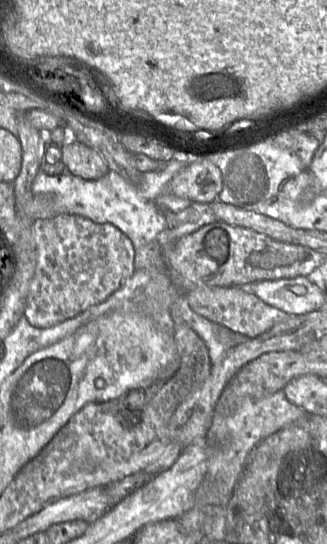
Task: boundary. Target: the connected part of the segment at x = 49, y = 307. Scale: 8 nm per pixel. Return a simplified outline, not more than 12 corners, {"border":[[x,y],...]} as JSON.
{"border":[[33,222],[24,316],[73,318],[119,290],[135,249],[115,226]]}

